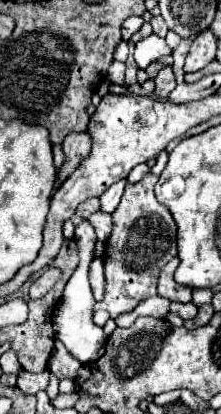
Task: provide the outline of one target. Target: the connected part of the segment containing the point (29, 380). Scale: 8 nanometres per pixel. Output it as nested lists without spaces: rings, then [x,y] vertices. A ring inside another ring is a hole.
[[[20,371],[18,373],[18,383],[16,387],[20,387],[20,391],[24,395],[34,395],[42,389],[46,389],[48,385],[48,371],[46,373],[26,373],[26,371]]]

